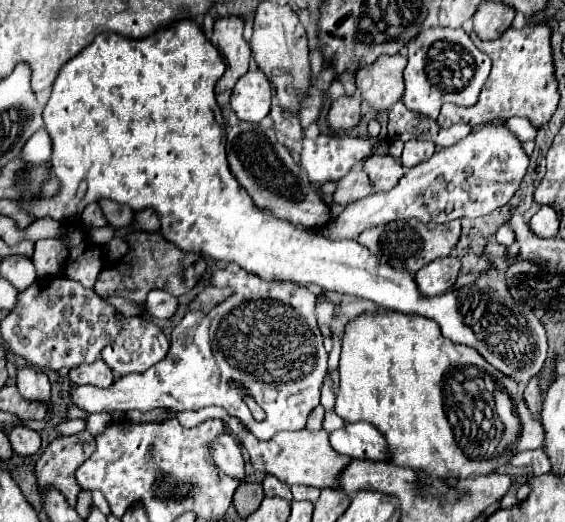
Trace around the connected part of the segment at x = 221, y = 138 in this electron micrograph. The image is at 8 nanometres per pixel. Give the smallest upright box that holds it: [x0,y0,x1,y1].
[17,20,548,386]

